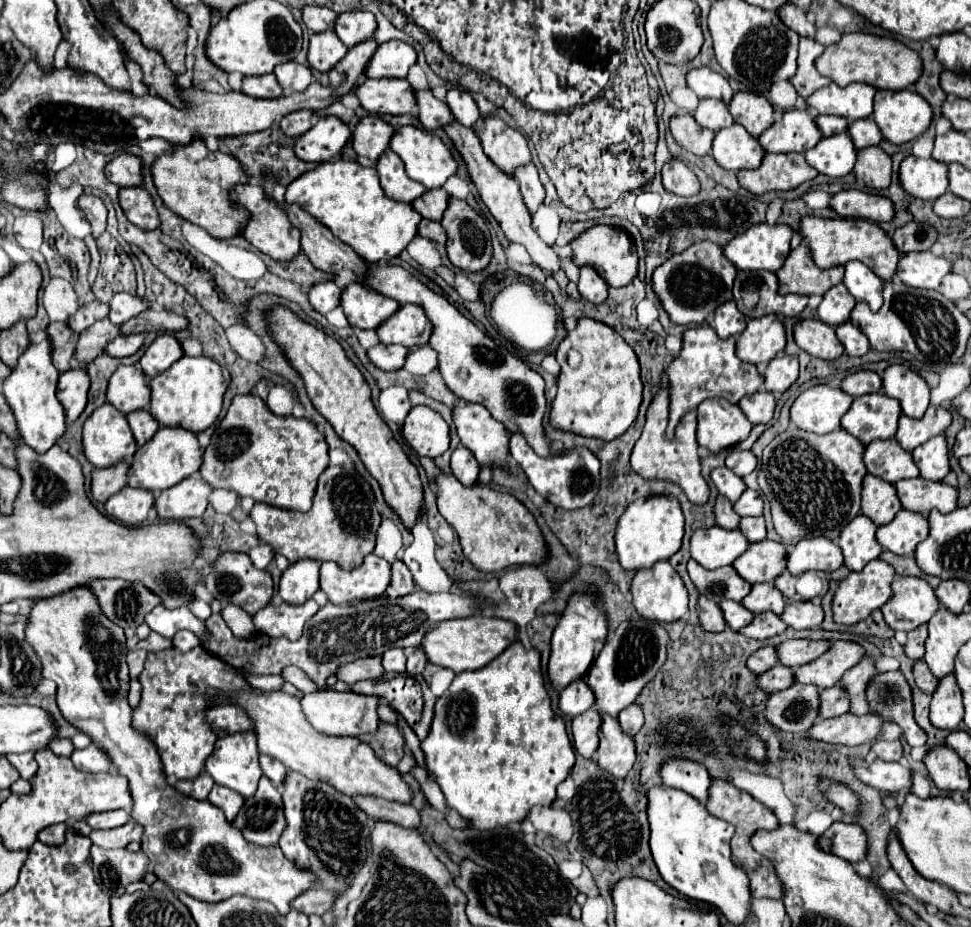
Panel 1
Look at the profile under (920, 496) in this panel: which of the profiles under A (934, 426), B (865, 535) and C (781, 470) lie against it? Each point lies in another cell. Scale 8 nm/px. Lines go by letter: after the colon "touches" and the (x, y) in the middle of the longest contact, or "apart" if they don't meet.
A: apart
B: apart
C: apart

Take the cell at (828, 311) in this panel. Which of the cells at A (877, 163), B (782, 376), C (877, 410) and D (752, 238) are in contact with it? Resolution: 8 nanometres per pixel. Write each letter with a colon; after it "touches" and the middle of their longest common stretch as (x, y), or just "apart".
A: apart
B: apart
C: apart
D: apart

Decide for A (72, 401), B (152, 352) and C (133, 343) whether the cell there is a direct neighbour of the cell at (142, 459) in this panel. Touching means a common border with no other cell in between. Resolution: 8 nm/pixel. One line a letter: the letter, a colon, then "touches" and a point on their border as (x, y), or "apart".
A: apart
B: apart
C: apart

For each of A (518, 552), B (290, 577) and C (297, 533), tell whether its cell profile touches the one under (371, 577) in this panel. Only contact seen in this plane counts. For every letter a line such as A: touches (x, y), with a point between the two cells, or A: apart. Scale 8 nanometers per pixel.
A: apart
B: touches (319, 575)
C: touches (345, 569)

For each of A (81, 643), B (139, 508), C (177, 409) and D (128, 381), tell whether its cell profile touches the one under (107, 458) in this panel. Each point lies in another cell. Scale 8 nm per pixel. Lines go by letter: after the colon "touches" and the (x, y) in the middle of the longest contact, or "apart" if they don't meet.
A: apart
B: apart
C: apart
D: touches (116, 408)

